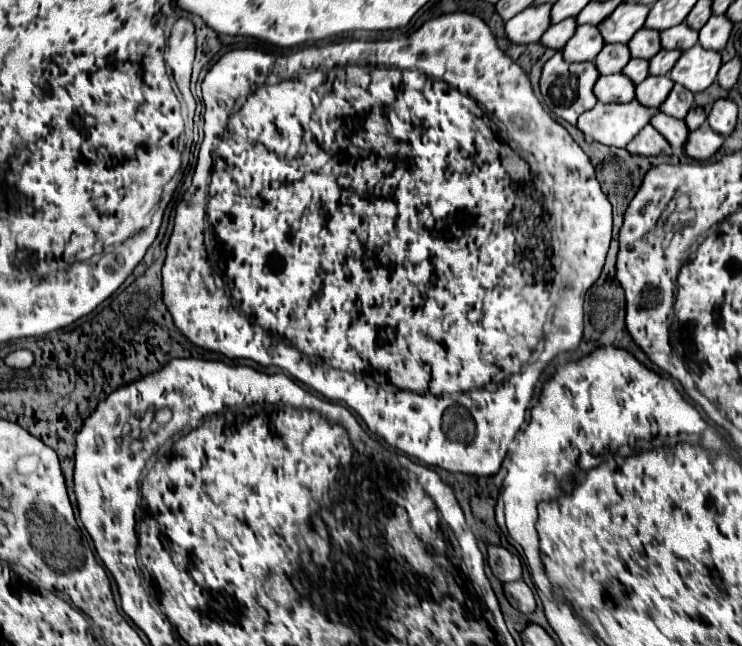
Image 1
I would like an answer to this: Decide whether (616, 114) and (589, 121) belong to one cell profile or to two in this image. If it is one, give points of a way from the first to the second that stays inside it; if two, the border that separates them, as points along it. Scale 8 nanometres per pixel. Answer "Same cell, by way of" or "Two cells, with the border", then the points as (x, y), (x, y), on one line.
Same cell, by way of (602, 121)

